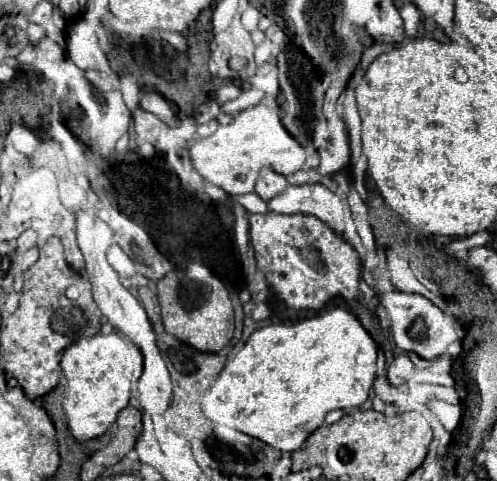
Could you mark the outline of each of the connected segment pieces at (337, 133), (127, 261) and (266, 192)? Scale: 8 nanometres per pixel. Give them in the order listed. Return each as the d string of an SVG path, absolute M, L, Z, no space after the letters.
M341 118L321 120L313 144L321 156L321 172L333 174L349 160L349 144L345 136L345 124Z
M113 246L109 250L109 264L115 268L115 272L121 276L121 278L133 278L137 274L137 266L135 266L135 260L125 254L119 246Z
M267 172L267 174L263 174L263 176L257 180L255 194L257 194L261 200L269 202L269 200L273 200L275 196L279 196L287 186L289 186L289 182L287 182L285 176L277 176L277 174L273 174L273 172Z

